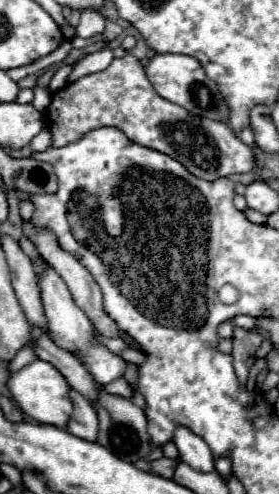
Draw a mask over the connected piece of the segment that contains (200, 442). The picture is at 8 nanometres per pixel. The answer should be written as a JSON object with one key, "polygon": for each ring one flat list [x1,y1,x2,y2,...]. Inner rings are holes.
{"polygon":[[180,425,174,431,174,443,180,451,180,459,198,471,210,471,214,469,214,457,210,453,210,447,202,437,192,433,188,427]]}

